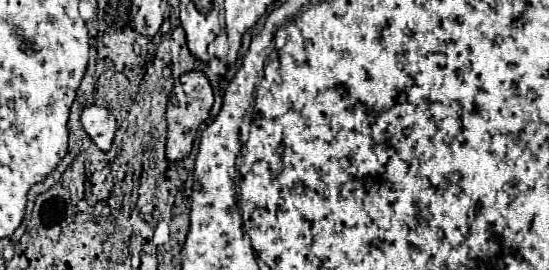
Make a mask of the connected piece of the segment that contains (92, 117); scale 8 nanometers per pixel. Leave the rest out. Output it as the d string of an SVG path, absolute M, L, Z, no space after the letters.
M91 105L83 111L81 115L81 123L85 133L91 137L91 141L101 149L101 151L109 151L113 137L115 137L115 117L107 107L97 107Z

